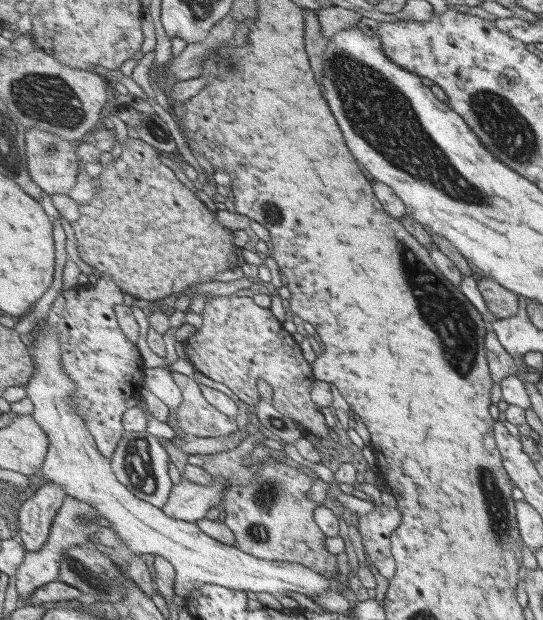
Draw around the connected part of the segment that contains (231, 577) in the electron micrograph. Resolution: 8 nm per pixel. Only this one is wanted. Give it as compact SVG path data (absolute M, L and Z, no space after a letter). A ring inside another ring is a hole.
M39 320L36 328L40 336L36 339L35 363L37 363L37 370L25 389L27 397L34 405L33 417L51 438L51 448L47 460L38 474L45 482L60 484L64 486L70 496L94 506L105 519L112 523L110 528L124 540L124 545L132 555L153 553L168 559L177 573L174 592L184 599L189 593L204 587L206 584L220 585L238 591L270 593L275 597L283 595L282 593L290 593L290 591L313 597L313 595L324 595L331 590L330 587L333 586L330 583L330 578L309 567L288 561L268 561L253 557L237 546L228 545L210 537L197 523L168 517L159 507L136 498L128 487L118 481L118 477L110 465L110 459L99 450L99 445L91 430L88 429L87 422L80 417L79 411L69 402L69 399L77 392L77 385L62 365L63 343L60 341L61 335L54 328L46 325L44 320Z

